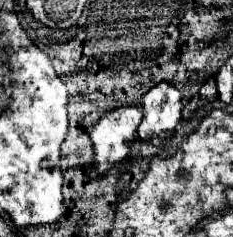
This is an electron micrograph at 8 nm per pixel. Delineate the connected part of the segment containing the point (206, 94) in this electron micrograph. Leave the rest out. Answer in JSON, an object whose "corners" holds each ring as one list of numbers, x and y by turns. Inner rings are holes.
{"corners":[[209,77,209,79,203,83,203,87,201,87,201,91,199,91,199,97,207,99,207,101,217,99,217,87,215,87,215,79,213,79,213,77]]}

